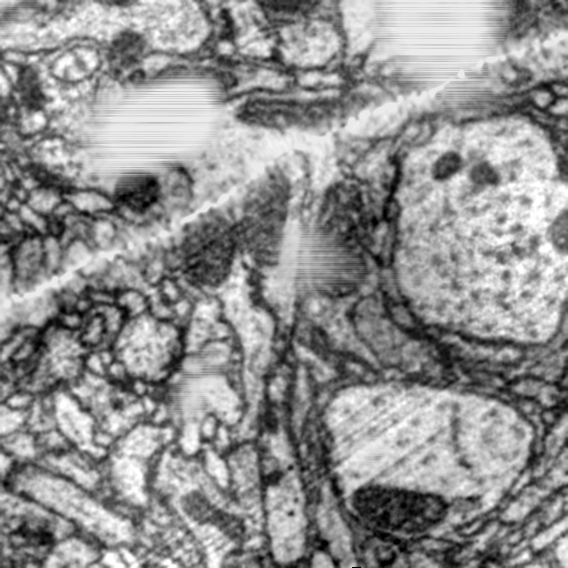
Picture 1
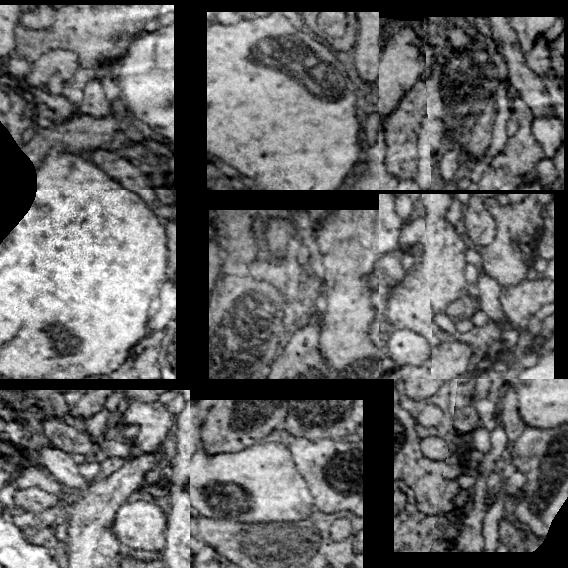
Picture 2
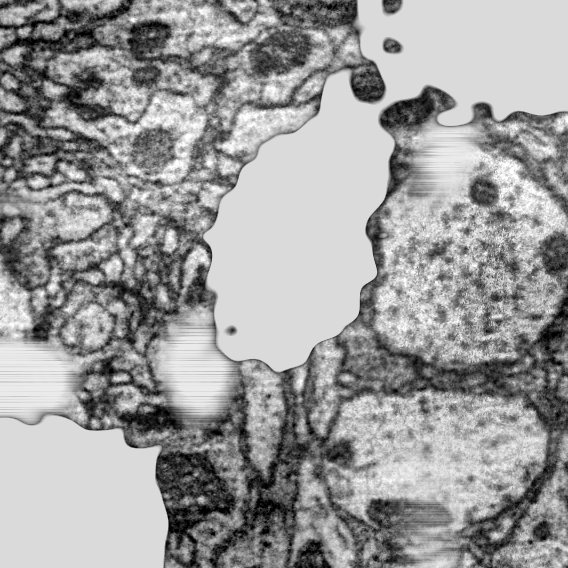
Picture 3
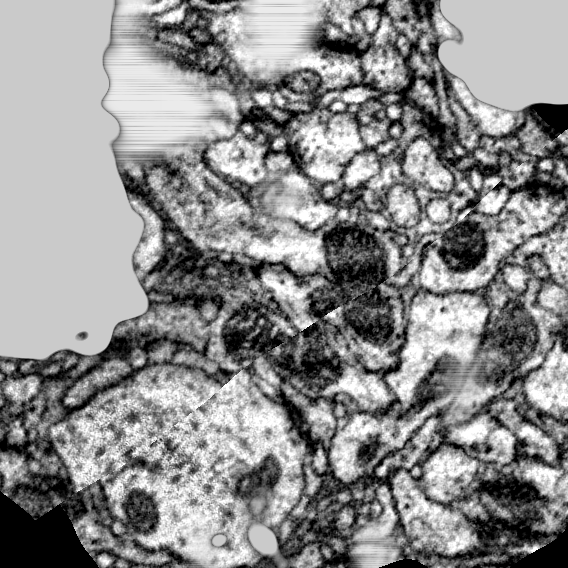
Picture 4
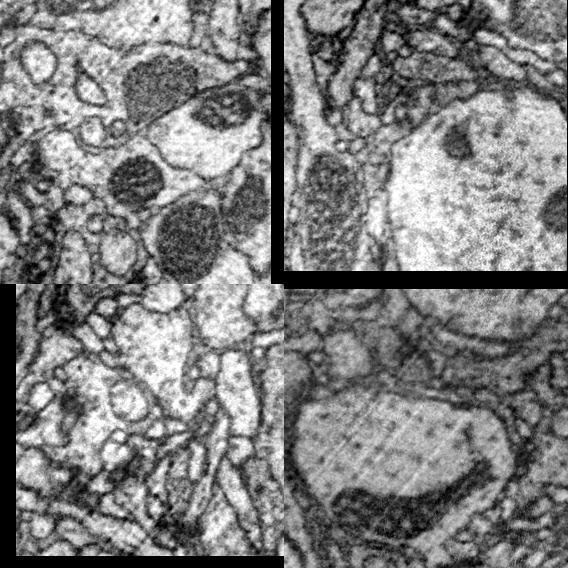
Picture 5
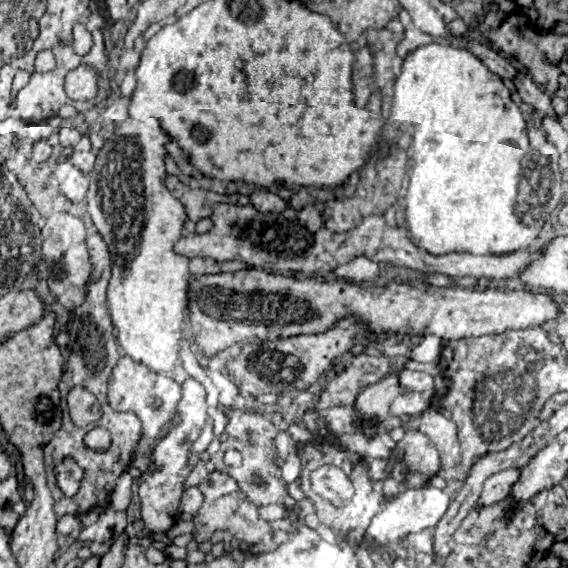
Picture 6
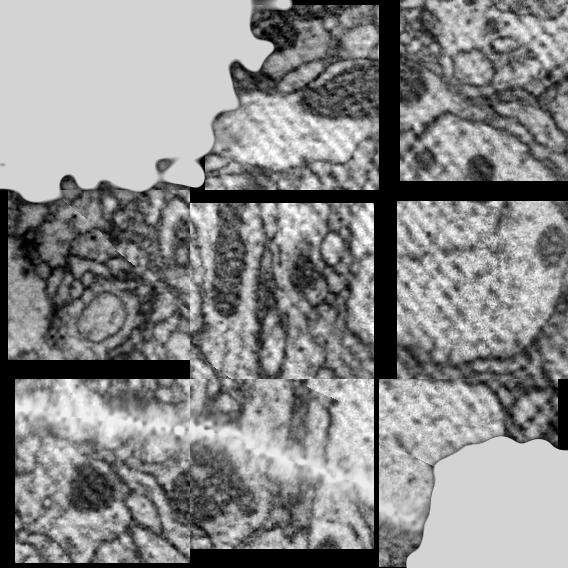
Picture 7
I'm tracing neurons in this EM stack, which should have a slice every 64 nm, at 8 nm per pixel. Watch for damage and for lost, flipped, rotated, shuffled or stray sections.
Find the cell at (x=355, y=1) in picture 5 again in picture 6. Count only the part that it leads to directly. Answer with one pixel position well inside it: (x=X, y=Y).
(x=65, y=265)

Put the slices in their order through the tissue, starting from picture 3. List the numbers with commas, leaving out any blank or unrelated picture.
3, 7, 6, 1, 4, 2, 5

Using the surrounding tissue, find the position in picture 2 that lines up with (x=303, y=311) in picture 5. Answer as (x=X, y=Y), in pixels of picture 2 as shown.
(x=294, y=294)

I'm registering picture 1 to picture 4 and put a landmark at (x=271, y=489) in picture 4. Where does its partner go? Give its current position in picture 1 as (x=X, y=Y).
(x=462, y=148)

